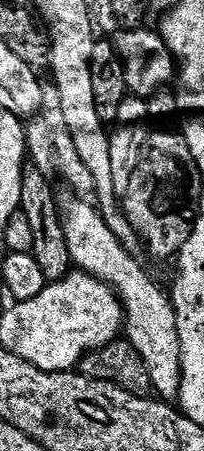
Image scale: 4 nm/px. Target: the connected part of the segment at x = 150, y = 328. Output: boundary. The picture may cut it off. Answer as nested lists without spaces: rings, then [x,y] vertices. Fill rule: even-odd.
[[[70,196],[60,206],[63,223],[66,227],[70,261],[83,274],[91,274],[105,282],[122,302],[124,334],[132,348],[138,350],[144,360],[148,376],[151,378],[153,393],[162,400],[178,397],[182,365],[180,364],[180,336],[176,332],[176,312],[171,295],[166,294],[146,275],[139,259],[130,254],[112,234],[112,229],[102,218],[97,205]]]

